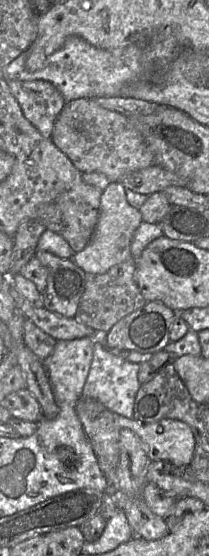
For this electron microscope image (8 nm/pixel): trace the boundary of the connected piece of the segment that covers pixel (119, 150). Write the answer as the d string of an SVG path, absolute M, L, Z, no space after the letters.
M93 98L66 101L54 123L51 139L81 173L103 173L111 182L154 165L146 141L127 116L100 106Z

